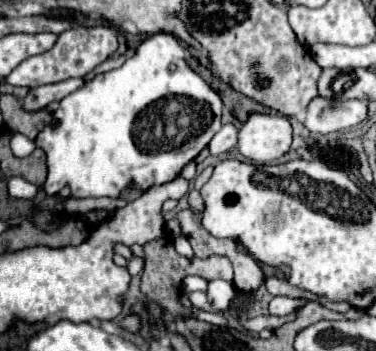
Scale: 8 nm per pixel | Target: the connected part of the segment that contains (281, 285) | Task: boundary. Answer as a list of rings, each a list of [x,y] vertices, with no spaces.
[[[267,278],[265,280],[265,286],[269,292],[275,292],[275,294],[287,294],[291,298],[305,298],[307,300],[307,292],[291,286],[285,278]]]

